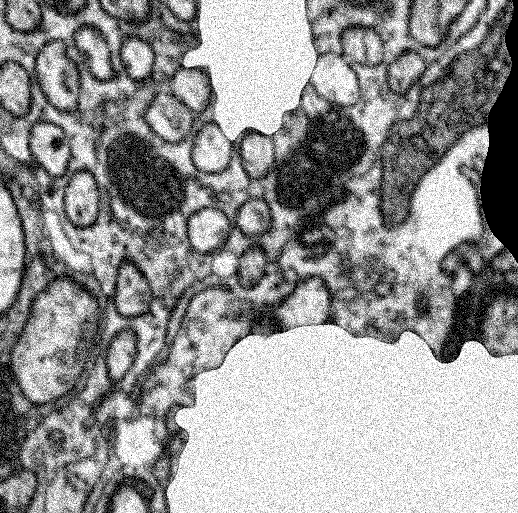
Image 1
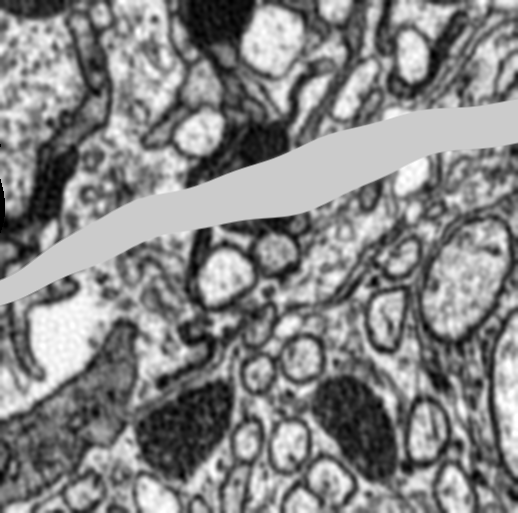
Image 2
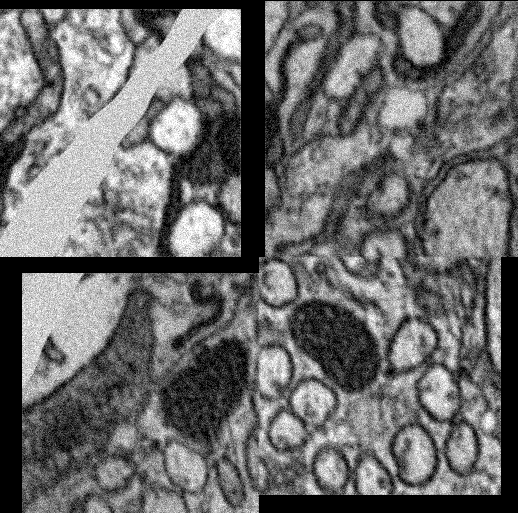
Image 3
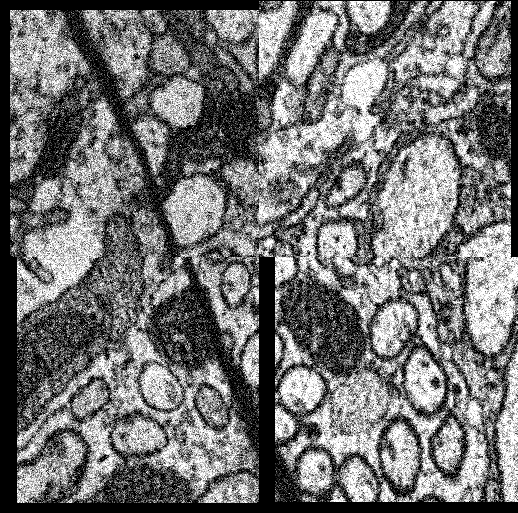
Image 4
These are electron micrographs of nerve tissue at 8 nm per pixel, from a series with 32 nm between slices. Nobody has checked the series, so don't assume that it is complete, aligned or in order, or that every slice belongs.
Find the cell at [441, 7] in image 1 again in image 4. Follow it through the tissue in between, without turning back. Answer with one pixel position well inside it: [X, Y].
[34, 486]

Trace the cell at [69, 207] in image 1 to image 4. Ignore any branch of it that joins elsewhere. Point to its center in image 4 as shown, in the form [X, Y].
[396, 323]

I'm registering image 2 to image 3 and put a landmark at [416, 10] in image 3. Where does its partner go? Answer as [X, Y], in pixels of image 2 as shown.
[410, 31]

